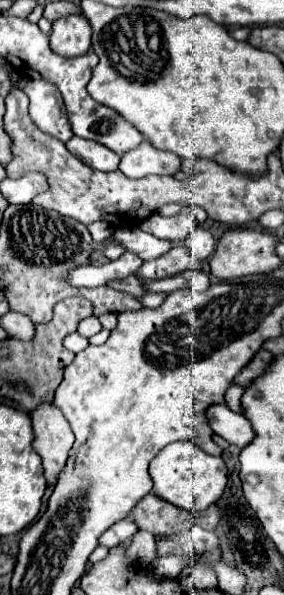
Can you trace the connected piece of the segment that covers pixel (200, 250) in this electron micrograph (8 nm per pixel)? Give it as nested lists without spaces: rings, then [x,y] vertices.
[[[199,226],[187,236],[187,247],[199,261],[205,261],[215,251],[215,239],[209,229]]]

